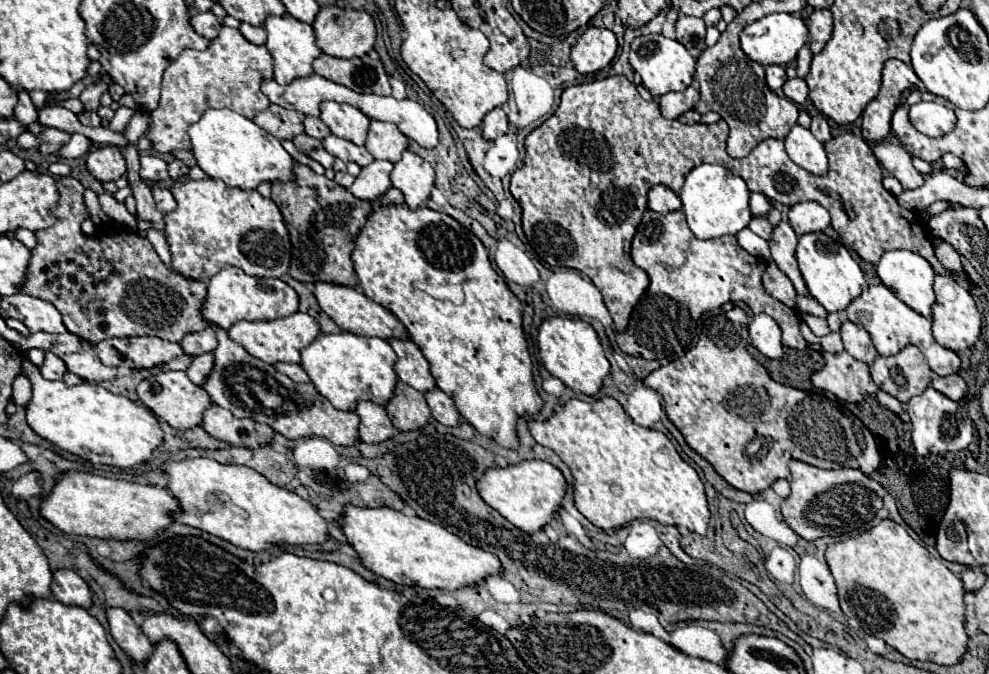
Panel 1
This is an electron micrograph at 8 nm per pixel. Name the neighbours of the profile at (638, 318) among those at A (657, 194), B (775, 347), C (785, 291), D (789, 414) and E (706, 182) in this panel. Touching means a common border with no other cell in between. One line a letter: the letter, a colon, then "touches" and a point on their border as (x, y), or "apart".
A: touches (662, 212)
B: touches (775, 322)
C: touches (771, 294)
D: touches (686, 350)
E: touches (696, 236)

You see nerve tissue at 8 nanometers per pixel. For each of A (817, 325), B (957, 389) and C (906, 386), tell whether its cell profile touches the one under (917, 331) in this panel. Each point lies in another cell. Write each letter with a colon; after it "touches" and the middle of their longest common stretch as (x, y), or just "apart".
A: apart
B: touches (948, 374)
C: touches (904, 348)

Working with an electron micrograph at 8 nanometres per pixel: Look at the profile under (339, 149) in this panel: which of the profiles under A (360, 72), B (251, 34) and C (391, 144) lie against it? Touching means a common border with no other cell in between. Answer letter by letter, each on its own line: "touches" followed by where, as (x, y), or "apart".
A: apart
B: apart
C: touches (369, 153)

